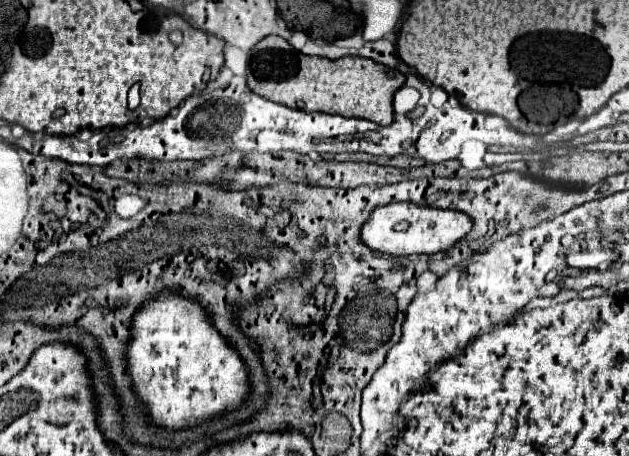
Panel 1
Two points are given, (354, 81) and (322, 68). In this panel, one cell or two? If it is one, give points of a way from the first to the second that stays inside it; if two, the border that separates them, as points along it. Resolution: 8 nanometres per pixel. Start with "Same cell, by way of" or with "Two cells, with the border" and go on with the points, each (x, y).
Same cell, by way of (337, 79)

